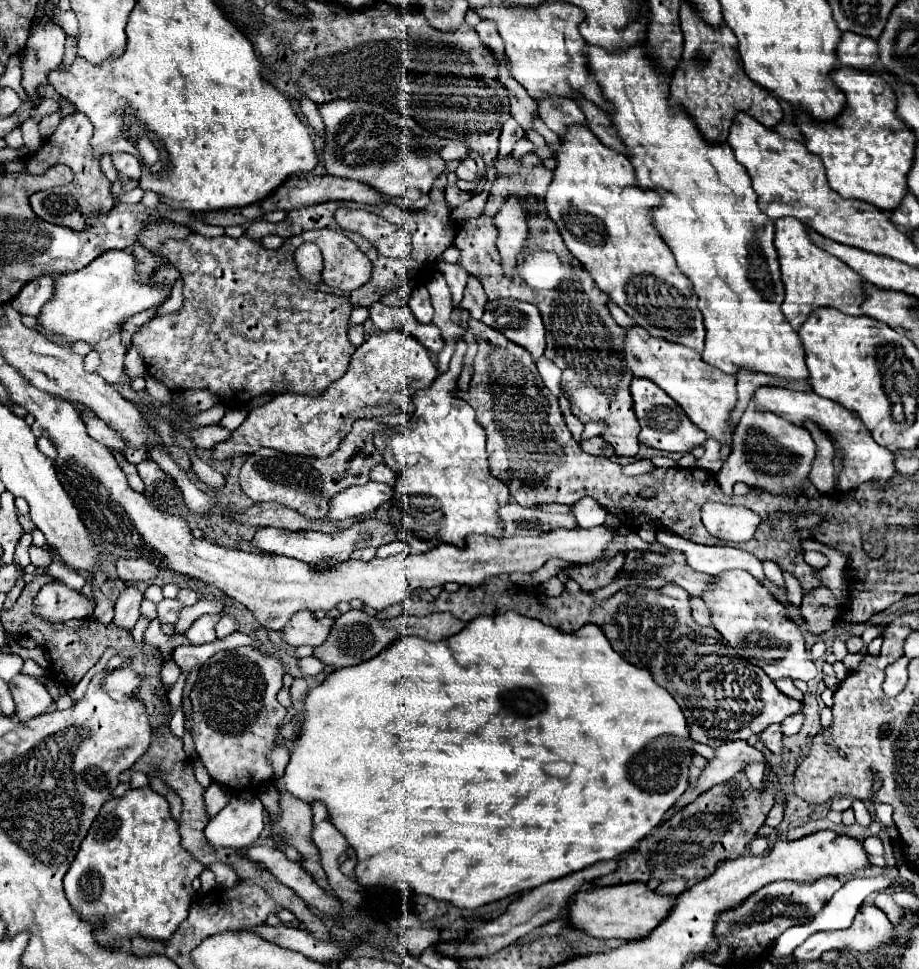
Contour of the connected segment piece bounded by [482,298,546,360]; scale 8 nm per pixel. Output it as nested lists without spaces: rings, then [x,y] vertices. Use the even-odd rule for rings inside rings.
[[[514,298],[492,300],[486,304],[482,322],[494,330],[500,330],[518,346],[526,348],[534,360],[544,354],[544,324],[534,304]]]

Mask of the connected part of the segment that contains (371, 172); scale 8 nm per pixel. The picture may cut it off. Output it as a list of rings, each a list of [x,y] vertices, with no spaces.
[[[348,100],[320,104],[318,110],[326,124],[324,164],[332,176],[364,182],[388,196],[418,200],[428,194],[432,182],[446,166],[438,156],[442,140],[394,110]]]

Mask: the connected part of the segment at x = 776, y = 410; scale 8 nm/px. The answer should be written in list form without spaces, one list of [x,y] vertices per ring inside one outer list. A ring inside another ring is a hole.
[[[760,386],[752,395],[752,399],[759,406],[782,418],[790,418],[790,422],[794,422],[796,426],[804,426],[804,422],[810,420],[828,436],[828,440],[842,456],[842,470],[836,482],[836,488],[840,492],[856,490],[862,482],[876,482],[878,488],[884,490],[888,482],[894,478],[896,474],[894,454],[882,448],[880,444],[876,444],[872,434],[862,424],[862,420],[854,418],[846,408],[838,406],[836,402],[830,402],[814,392],[796,392],[790,388],[776,388],[776,386]]]

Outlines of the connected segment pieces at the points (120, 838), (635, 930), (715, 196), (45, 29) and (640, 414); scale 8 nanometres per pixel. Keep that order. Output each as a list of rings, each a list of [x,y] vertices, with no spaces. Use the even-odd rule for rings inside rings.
[[[150,786],[128,790],[122,798],[110,798],[98,818],[94,818],[88,836],[82,840],[80,850],[64,876],[64,890],[74,910],[94,922],[104,922],[104,928],[96,930],[96,938],[108,948],[128,948],[130,938],[140,934],[144,938],[166,940],[174,934],[182,918],[188,914],[188,906],[194,898],[192,880],[200,876],[204,866],[192,858],[180,846],[178,822],[170,814],[170,804],[164,796],[156,794]]]
[[[630,882],[578,892],[578,898],[568,908],[568,914],[570,924],[594,938],[618,938],[628,942],[630,938],[646,938],[646,934],[650,934],[650,930],[654,930],[666,914],[670,914],[670,906],[674,906],[674,898],[660,896],[642,882]]]
[[[586,44],[584,52],[592,76],[602,86],[604,98],[616,108],[616,112],[608,116],[626,148],[632,152],[630,162],[636,170],[638,186],[650,188],[662,198],[662,206],[654,210],[654,226],[674,252],[678,268],[692,280],[698,294],[698,308],[706,326],[706,348],[702,358],[732,376],[740,370],[750,370],[786,382],[806,380],[808,366],[804,362],[802,342],[780,310],[784,302],[784,284],[780,278],[778,254],[774,250],[774,220],[760,212],[756,194],[750,186],[750,176],[746,168],[736,162],[730,144],[708,144],[686,112],[670,110],[670,80],[666,80],[666,74],[658,74],[654,60],[650,62],[650,58],[646,58],[642,46],[610,54],[598,46]]]
[[[52,6],[46,14],[36,16],[32,24],[30,38],[24,46],[24,60],[22,60],[22,86],[32,102],[32,106],[40,104],[38,86],[48,82],[48,74],[60,66],[64,56],[64,30],[54,22],[54,8]]]
[[[634,378],[630,382],[630,394],[634,398],[634,412],[636,412],[636,418],[642,428],[640,442],[644,446],[664,450],[664,452],[690,452],[706,440],[706,434],[702,430],[698,430],[686,418],[686,414],[682,414],[682,408],[664,390],[654,386],[654,382],[650,382],[646,378]]]

